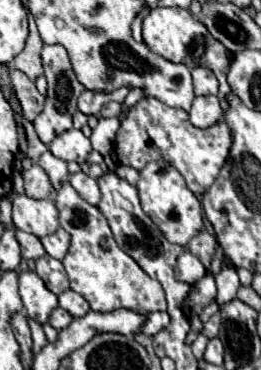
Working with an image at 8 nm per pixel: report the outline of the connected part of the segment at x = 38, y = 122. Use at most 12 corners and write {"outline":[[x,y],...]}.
{"outline":[[45,46],[47,100],[33,120],[41,142],[73,128],[77,98],[67,50]]}

